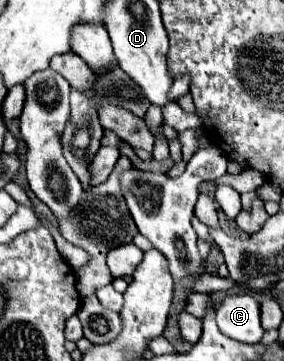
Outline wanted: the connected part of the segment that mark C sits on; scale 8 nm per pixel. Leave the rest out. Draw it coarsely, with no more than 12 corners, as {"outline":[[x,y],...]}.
{"outline":[[232,294],[216,310],[222,334],[258,344],[260,304]]}

